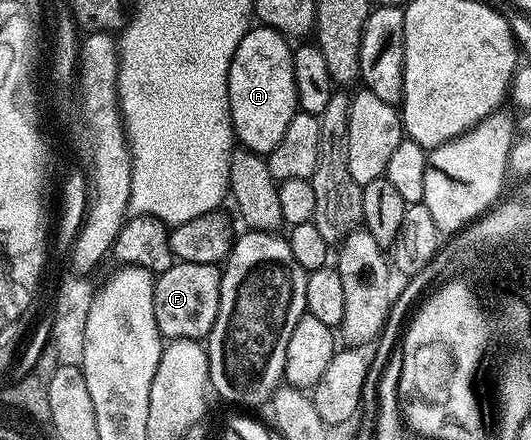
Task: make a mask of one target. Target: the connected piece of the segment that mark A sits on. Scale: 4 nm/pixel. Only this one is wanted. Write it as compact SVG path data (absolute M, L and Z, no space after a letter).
M254 25L239 40L235 56L231 60L227 88L229 111L233 121L233 133L242 147L253 153L267 156L283 140L287 124L297 113L293 50L290 39L269 26Z

